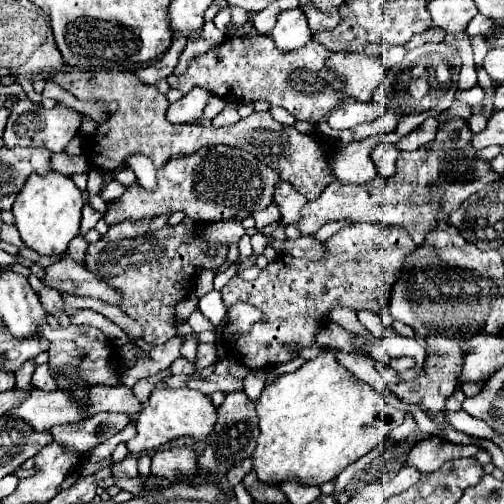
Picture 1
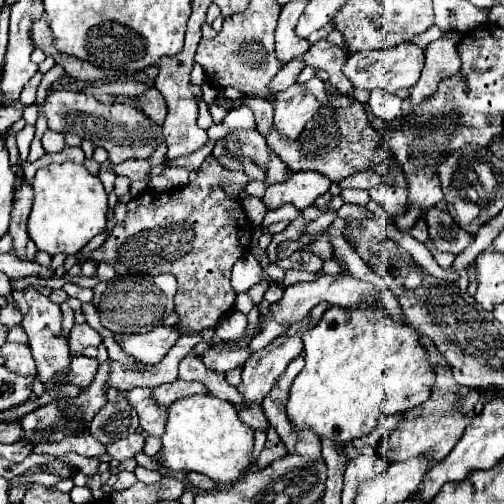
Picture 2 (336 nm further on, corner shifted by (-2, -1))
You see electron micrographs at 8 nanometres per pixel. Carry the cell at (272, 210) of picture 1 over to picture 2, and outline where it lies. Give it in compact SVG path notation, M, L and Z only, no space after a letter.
M294 172L290 180L280 182L280 184L270 184L266 188L264 204L272 208L280 208L284 204L294 204L298 210L312 206L314 200L328 192L330 188L330 178L318 174L318 172Z

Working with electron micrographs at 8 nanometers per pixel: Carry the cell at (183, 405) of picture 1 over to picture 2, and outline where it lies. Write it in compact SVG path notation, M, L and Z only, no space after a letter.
M216 396L182 398L168 406L166 432L162 434L160 460L176 472L200 472L218 486L236 484L250 472L250 456L254 450L254 430L238 418L234 404Z

